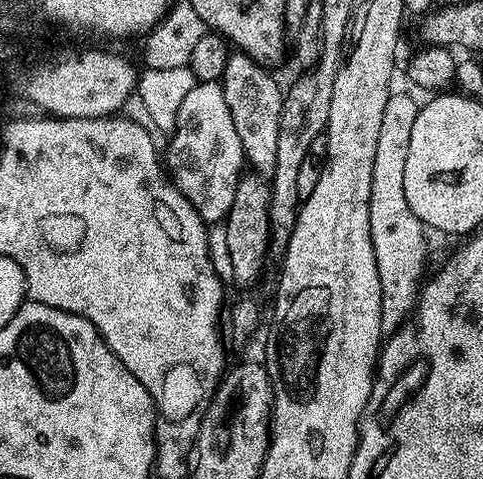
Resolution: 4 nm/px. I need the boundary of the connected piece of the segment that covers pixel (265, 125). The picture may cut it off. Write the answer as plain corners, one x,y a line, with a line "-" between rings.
243,52
230,53
220,84
227,108
231,110
235,132
243,146
246,163
264,178
272,177
276,163
276,141
279,140
279,115
284,93
266,67

